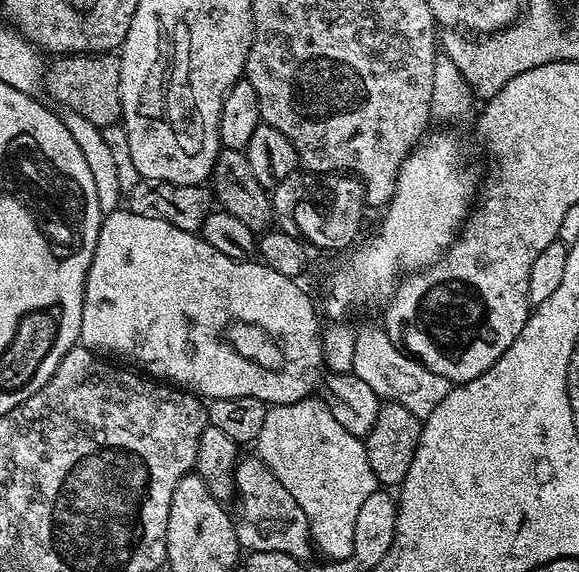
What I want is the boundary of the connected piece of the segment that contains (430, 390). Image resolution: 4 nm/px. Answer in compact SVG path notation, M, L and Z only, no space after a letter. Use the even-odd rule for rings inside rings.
M382 325L359 326L355 336L356 344L350 373L365 380L365 384L369 384L373 392L377 392L379 399L401 404L401 408L409 408L409 412L413 412L413 416L421 420L427 418L429 412L433 412L433 408L441 404L441 400L445 400L453 385L452 382L445 376L437 376L437 372L425 368L425 364L421 364L410 354L404 354L389 340Z

